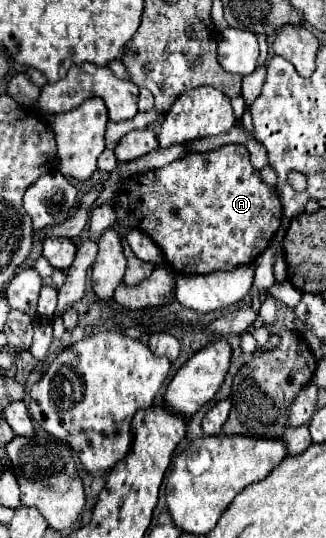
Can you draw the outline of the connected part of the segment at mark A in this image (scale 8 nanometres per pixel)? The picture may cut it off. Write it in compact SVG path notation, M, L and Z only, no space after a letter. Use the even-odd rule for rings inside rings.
M222 145L206 153L184 155L162 169L152 169L128 183L122 183L114 201L118 201L118 219L130 229L136 229L140 223L140 231L150 235L162 249L168 265L172 263L176 271L186 275L212 273L220 269L228 271L236 265L252 263L260 253L264 253L264 249L268 249L282 223L278 193L260 179L260 171L252 167L250 153L244 145Z

